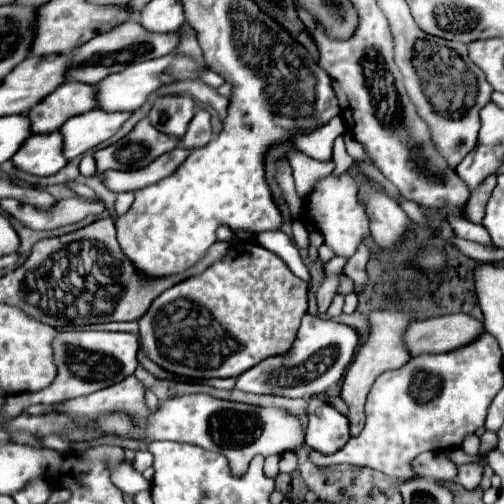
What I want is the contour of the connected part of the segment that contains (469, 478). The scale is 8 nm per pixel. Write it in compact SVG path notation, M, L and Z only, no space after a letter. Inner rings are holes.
M474 461L474 463L466 463L458 467L458 477L456 481L466 487L466 489L476 489L482 481L482 473L484 473L484 461Z

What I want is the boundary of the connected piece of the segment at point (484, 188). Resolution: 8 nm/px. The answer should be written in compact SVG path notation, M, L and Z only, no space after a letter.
M490 175L478 189L472 191L470 201L466 205L466 217L474 223L480 223L484 219L484 211L486 211L486 203L492 195L492 189L496 187L496 175Z

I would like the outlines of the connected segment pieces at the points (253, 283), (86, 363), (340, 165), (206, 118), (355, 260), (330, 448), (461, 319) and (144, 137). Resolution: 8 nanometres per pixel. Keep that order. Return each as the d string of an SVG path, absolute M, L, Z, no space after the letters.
M256 241L228 247L224 259L212 263L204 273L188 277L158 295L150 309L138 319L140 337L148 357L166 371L190 379L238 377L262 359L286 355L296 339L302 317L308 311L308 283L298 279L288 265Z
M58 331L56 339L52 341L52 351L56 361L56 379L42 391L8 397L8 403L4 403L4 415L8 415L8 419L14 419L30 405L50 405L80 395L90 395L94 391L110 387L112 383L116 383L116 379L122 381L124 377L132 375L138 365L138 335L110 331Z
M342 135L337 137L334 142L332 159L335 163L335 169L332 174L336 176L346 171L354 162L354 160L346 152Z
M198 109L192 123L188 125L186 135L182 137L184 149L200 149L212 139L212 125L210 125L210 113L206 109Z
M360 247L358 249L358 253L354 255L354 257L350 257L348 259L348 265L344 267L344 273L354 281L354 289L362 289L364 285L366 285L366 271L364 271L364 267L366 267L366 263L368 263L368 251L364 249L364 247Z
M310 399L306 445L322 455L338 451L350 439L348 419L322 399Z
M456 313L456 315L432 317L424 321L412 321L408 325L408 331L404 331L404 343L408 343L408 351L412 357L422 355L422 353L446 353L474 341L482 331L484 331L482 321L476 321L474 317L466 313Z
M144 117L136 123L136 127L114 145L108 145L106 149L100 149L94 153L98 173L108 169L142 169L150 165L160 155L176 149L180 139L172 135L164 135L152 127L152 123Z

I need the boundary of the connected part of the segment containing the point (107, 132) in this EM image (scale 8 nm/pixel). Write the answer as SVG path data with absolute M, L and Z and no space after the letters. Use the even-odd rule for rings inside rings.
M92 109L88 113L68 119L60 127L60 133L64 135L62 155L68 161L84 155L88 149L112 137L128 117L130 113L104 113L100 109Z

